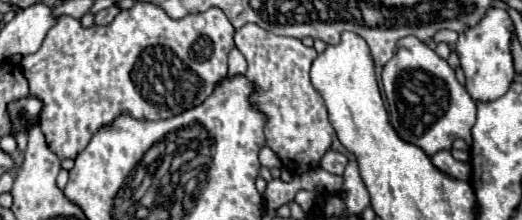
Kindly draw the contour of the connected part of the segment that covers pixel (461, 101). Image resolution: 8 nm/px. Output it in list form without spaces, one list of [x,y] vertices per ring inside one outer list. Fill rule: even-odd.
[[[416,37],[398,41],[394,57],[382,69],[382,85],[388,101],[390,125],[402,141],[420,147],[428,157],[452,149],[458,137],[470,141],[470,129],[476,121],[474,99],[458,83],[454,69]]]

